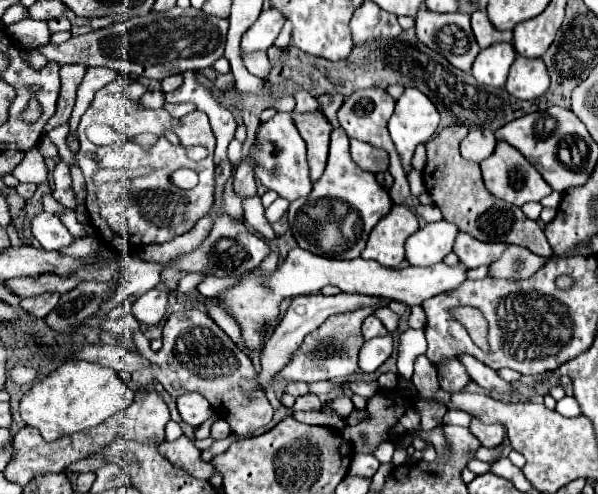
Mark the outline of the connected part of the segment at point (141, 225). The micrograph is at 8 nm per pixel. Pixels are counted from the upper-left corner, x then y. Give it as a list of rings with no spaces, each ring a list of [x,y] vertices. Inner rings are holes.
[[[117,78],[113,82],[109,82],[107,86],[103,86],[97,94],[93,104],[89,106],[89,110],[81,116],[79,128],[77,128],[77,138],[79,138],[79,152],[77,152],[77,164],[83,170],[85,176],[85,192],[87,192],[87,210],[89,210],[89,220],[95,226],[97,232],[101,232],[101,240],[105,240],[107,244],[117,242],[121,244],[123,240],[117,240],[117,236],[127,238],[127,241],[133,240],[133,247],[145,246],[145,244],[163,244],[173,240],[175,236],[185,234],[187,230],[191,230],[195,226],[195,222],[199,218],[205,216],[205,212],[209,212],[209,204],[213,204],[213,150],[215,150],[215,136],[211,132],[209,126],[209,118],[205,112],[195,110],[183,118],[173,118],[169,116],[169,112],[165,108],[143,108],[137,100],[129,100],[125,96],[125,88],[129,86],[129,80],[125,78]],[[171,128],[179,140],[181,146],[173,146],[171,142],[167,142],[167,138],[163,138],[163,130]],[[143,132],[151,132],[155,134],[159,140],[149,146],[143,148],[141,144],[129,140],[131,136],[139,136]],[[185,146],[205,146],[209,150],[209,156],[201,162],[193,162],[185,156]],[[141,166],[149,166],[153,168],[151,174],[139,174]],[[177,168],[191,168],[199,174],[199,184],[191,190],[179,190],[169,182],[169,174]]]

